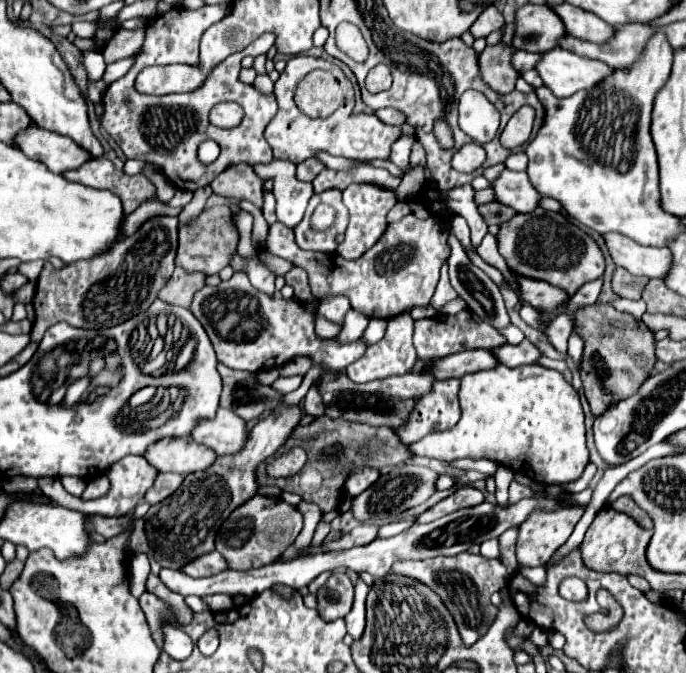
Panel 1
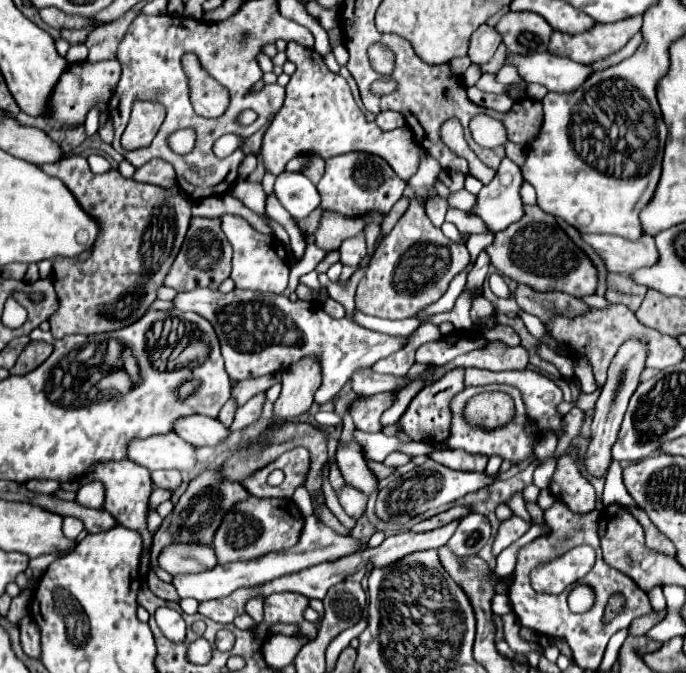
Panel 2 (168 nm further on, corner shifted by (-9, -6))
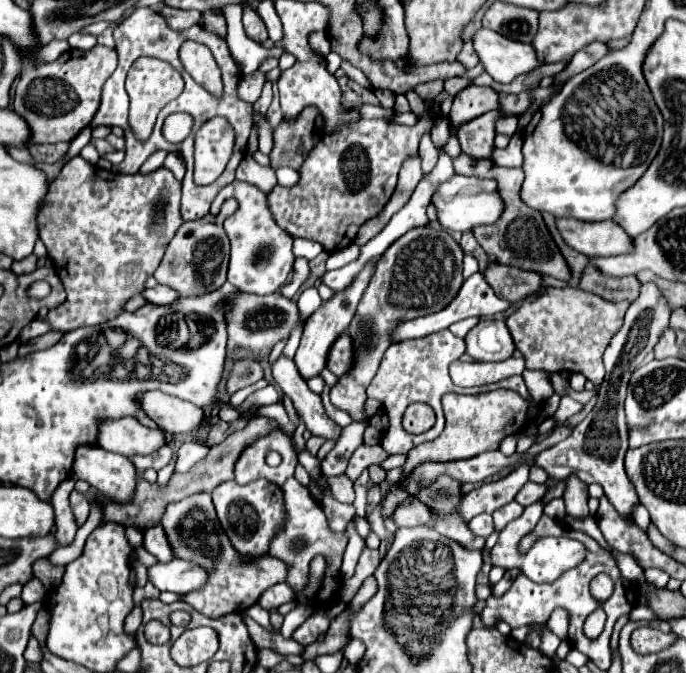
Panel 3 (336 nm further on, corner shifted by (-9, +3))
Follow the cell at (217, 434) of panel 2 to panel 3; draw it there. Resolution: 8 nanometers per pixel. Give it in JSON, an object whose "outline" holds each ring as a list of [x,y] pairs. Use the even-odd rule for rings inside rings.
{"outline":[[[159,390],[139,394],[137,398],[141,410],[165,432],[187,434],[199,428],[205,414],[201,408],[195,408],[191,402],[169,396]]]}

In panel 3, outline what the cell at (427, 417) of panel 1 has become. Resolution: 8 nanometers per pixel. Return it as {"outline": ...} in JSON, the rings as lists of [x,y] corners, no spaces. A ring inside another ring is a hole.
{"outline":[[[409,404],[403,414],[403,428],[411,434],[423,434],[435,424],[435,412],[427,404]]]}

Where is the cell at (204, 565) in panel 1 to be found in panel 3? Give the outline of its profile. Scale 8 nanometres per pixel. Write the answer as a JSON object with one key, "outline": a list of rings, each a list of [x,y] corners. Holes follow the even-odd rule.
{"outline":[[[161,526],[143,530],[143,548],[147,548],[159,562],[169,562],[175,558]]]}

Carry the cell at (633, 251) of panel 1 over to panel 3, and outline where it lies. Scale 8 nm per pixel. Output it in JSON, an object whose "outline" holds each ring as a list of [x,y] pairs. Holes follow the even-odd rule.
{"outline":[[[555,218],[565,244],[585,256],[615,256],[631,250],[631,238],[613,220],[581,222],[575,218]]]}

